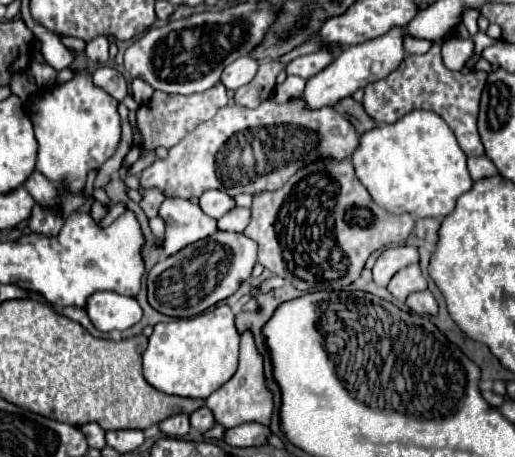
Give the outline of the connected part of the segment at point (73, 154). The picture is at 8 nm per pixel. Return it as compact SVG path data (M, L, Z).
M74 69L70 81L58 83L50 91L28 101L26 111L40 143L36 171L52 181L62 193L80 195L88 171L100 169L100 165L118 149L122 131L118 101L92 83L92 73L88 69Z

